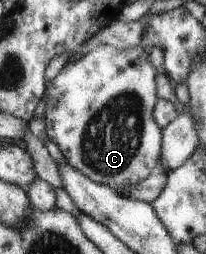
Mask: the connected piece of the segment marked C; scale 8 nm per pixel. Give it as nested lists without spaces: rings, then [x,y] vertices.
[[[97,45],[79,60],[63,66],[61,72],[47,82],[44,92],[47,137],[64,149],[64,158],[69,165],[92,181],[110,186],[120,195],[124,194],[124,189],[145,180],[160,164],[162,129],[153,114],[158,99],[155,77],[159,71],[147,57],[141,45],[126,49]]]

